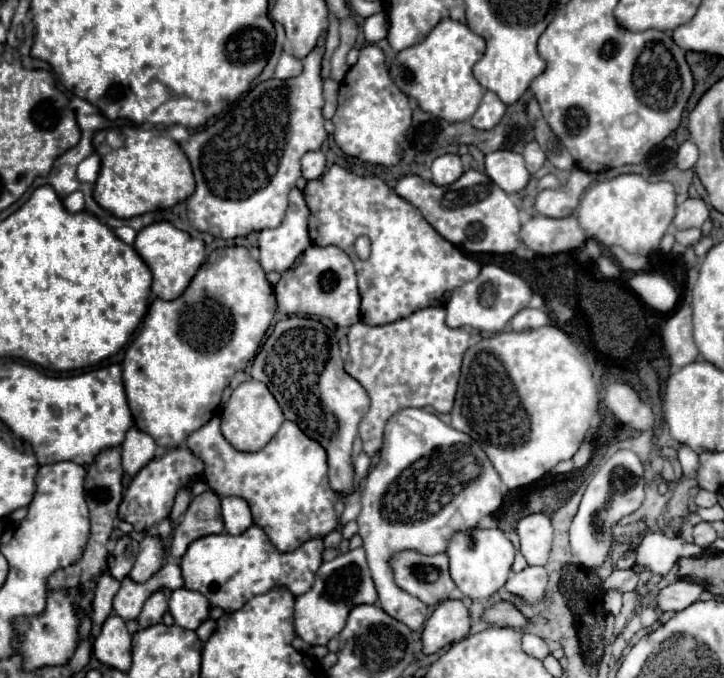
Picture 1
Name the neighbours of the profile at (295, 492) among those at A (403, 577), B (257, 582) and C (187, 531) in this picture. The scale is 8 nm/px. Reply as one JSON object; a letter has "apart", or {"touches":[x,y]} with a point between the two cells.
{"A":"apart","B":{"touches":[276,547]},"C":{"touches":[216,494]}}

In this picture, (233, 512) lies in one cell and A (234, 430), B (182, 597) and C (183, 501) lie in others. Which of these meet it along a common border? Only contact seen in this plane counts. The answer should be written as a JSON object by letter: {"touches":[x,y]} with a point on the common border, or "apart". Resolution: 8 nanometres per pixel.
{"A":"apart","B":"apart","C":"apart"}

